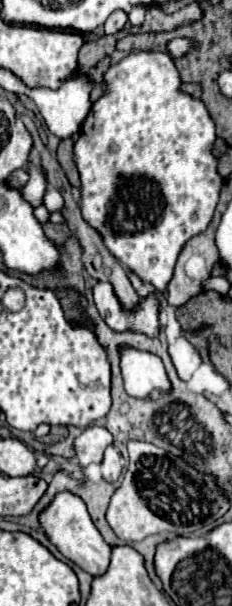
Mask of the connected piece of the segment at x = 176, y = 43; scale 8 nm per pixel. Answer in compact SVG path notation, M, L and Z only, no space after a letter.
M173 38L167 46L173 58L181 58L181 54L187 54L191 48L193 48L193 38Z

